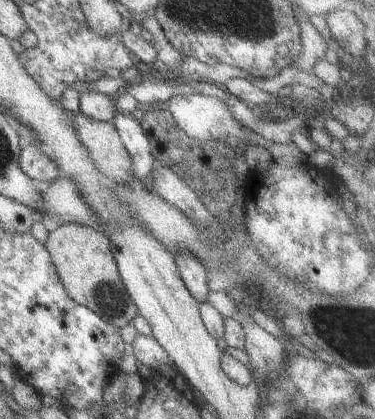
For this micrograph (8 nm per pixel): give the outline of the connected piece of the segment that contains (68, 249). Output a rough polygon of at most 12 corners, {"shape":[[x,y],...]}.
{"shape":[[65,223],[44,243],[64,291],[115,328],[137,309],[108,238]]}

